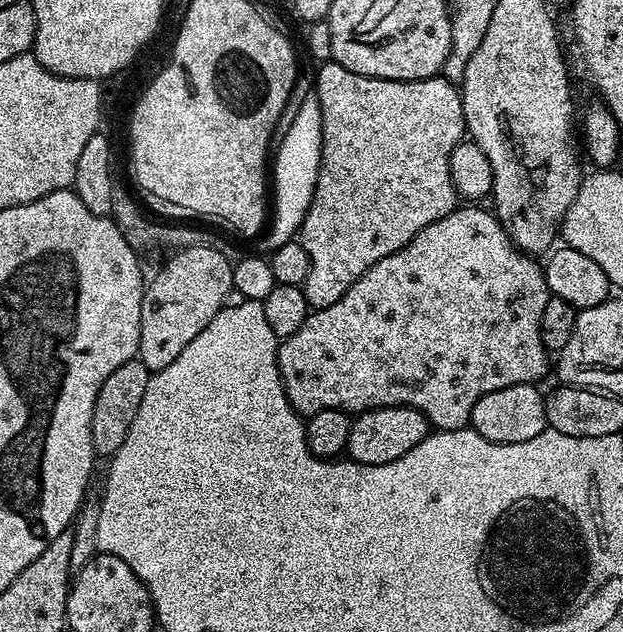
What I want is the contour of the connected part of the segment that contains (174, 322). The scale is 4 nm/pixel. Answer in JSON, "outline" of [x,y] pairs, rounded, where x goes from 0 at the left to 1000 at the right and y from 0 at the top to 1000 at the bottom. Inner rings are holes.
{"outline":[[[343,389],[284,396],[271,408],[276,410],[246,440],[242,435],[228,468],[222,570],[234,576],[241,589],[266,582],[266,576],[274,576],[287,563],[292,551],[299,551],[299,544],[305,544],[305,538],[311,538],[311,532],[318,532],[318,525],[324,525],[324,519],[331,519],[331,513],[337,513],[337,506],[343,506],[343,500],[350,500],[350,494],[360,489],[364,464],[374,456],[374,416],[368,403],[350,399]]]}

